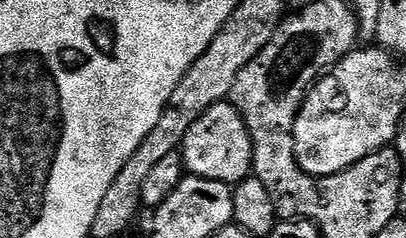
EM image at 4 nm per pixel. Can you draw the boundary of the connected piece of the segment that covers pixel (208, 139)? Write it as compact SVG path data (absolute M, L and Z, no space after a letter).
M214 104L185 134L181 145L183 167L192 177L222 184L237 185L252 175L253 144L251 135L234 104Z

